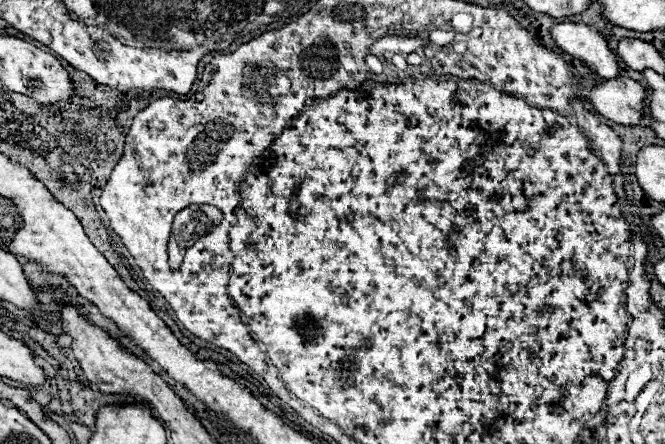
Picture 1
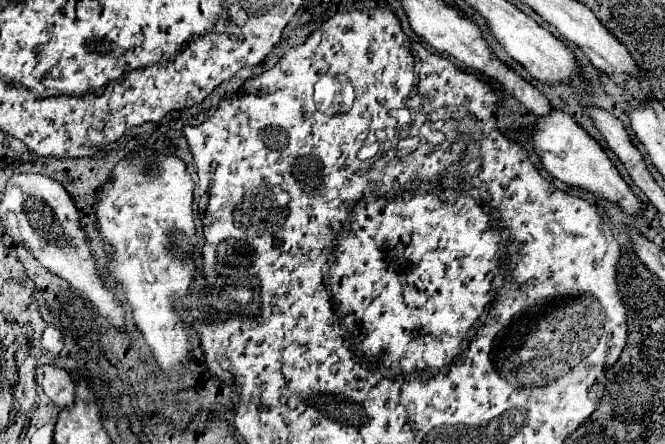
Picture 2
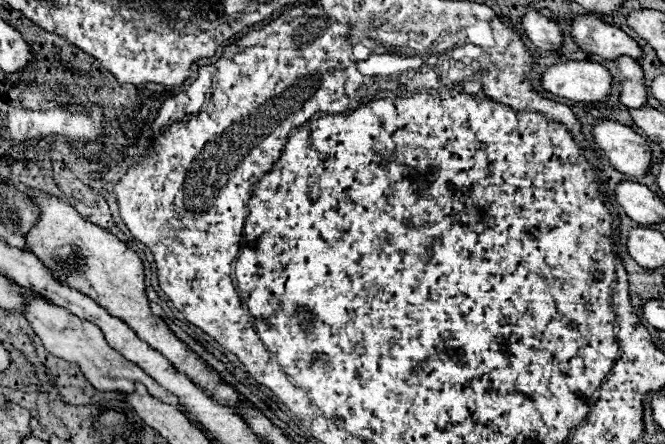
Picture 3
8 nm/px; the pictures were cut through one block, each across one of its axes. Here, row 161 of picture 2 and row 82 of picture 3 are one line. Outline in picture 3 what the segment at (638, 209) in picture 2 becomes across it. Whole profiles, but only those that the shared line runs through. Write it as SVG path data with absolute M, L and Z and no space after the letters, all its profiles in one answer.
M568 60L542 72L542 86L572 102L604 102L610 94L610 72L596 62Z

